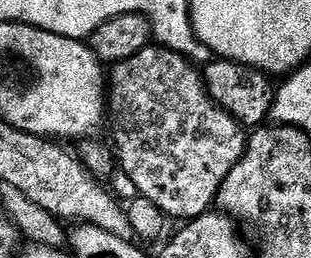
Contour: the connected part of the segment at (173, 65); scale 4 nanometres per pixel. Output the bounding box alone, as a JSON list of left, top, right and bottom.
[107,46,247,222]

